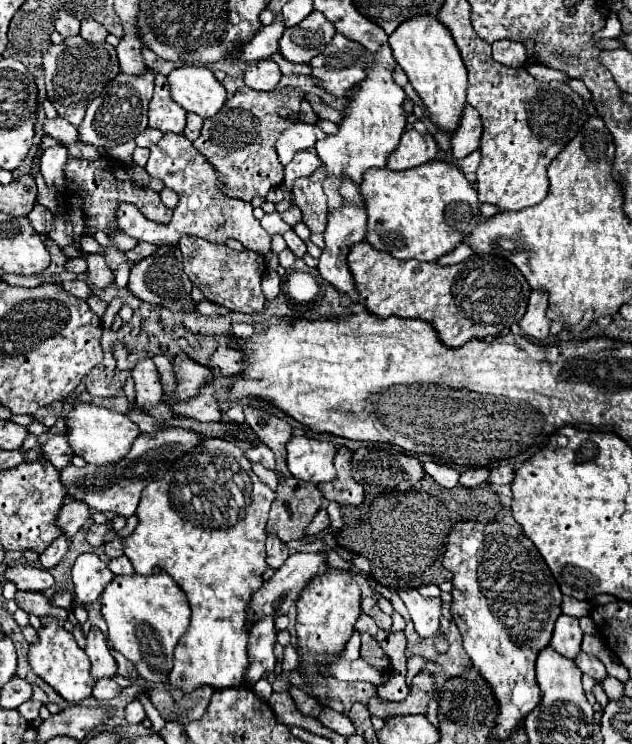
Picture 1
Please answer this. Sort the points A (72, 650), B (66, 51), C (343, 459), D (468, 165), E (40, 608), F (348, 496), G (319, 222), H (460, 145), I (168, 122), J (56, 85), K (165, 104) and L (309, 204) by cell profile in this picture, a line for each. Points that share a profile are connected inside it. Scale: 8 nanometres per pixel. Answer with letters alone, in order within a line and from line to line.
A
B J
C F
D
E
G L
H
I K

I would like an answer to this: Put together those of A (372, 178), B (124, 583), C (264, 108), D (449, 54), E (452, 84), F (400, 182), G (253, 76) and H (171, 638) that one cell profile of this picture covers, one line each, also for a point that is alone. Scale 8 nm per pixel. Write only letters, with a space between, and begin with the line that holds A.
A F
B H
C
D E
G

